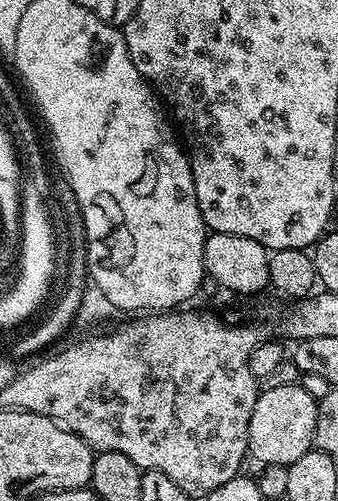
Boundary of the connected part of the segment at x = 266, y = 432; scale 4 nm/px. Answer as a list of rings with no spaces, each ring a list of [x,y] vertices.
[[[300,383],[293,385],[273,385],[270,389],[262,388],[257,394],[255,411],[251,411],[251,423],[249,424],[249,452],[248,456],[261,461],[266,465],[290,465],[295,459],[307,455],[307,451],[314,448],[313,436],[315,435],[315,415],[317,414],[317,402],[314,397],[307,395],[307,391]]]

